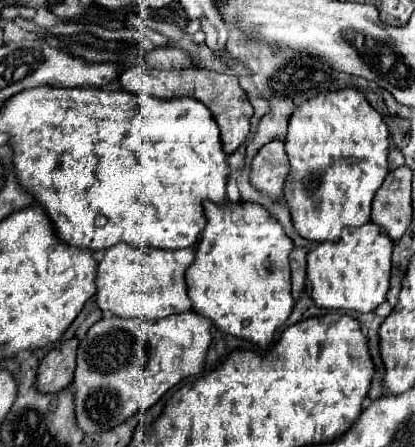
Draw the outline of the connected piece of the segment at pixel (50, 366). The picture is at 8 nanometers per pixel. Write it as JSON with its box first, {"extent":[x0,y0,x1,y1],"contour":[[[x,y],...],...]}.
{"extent":[36,339,78,393],"contour":[[[70,339],[52,349],[40,363],[36,373],[36,389],[42,393],[58,393],[72,383],[76,369],[76,347],[78,341]]]}

